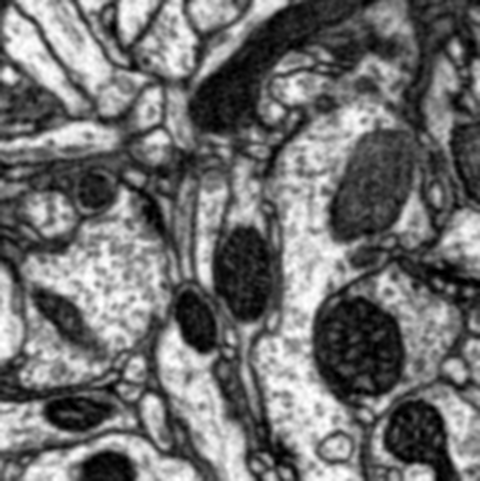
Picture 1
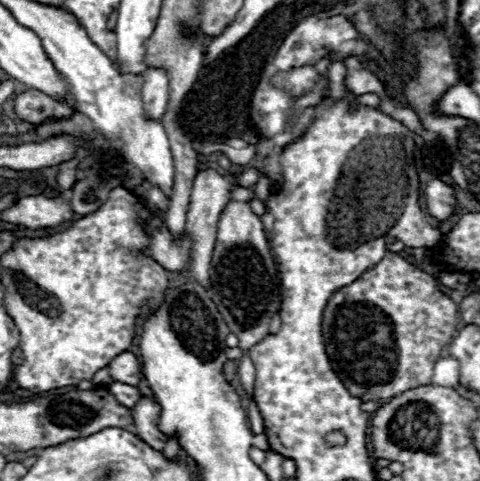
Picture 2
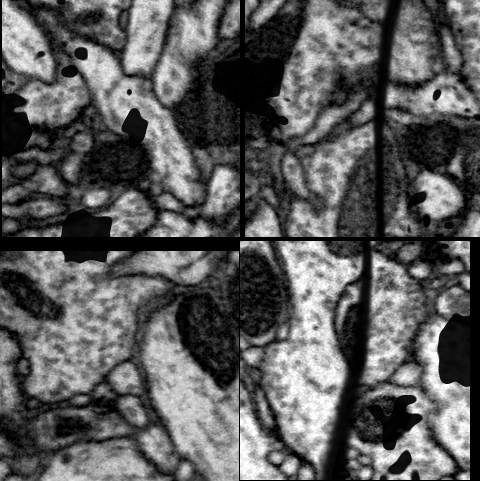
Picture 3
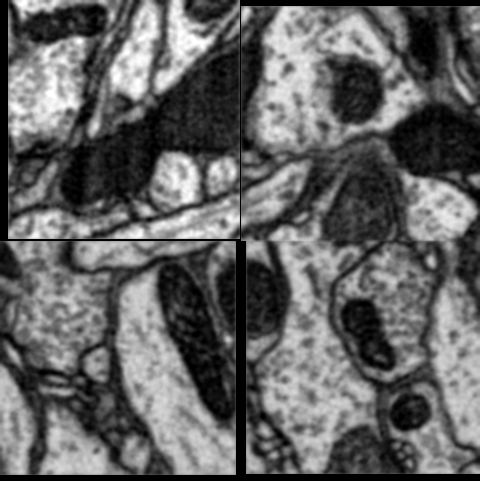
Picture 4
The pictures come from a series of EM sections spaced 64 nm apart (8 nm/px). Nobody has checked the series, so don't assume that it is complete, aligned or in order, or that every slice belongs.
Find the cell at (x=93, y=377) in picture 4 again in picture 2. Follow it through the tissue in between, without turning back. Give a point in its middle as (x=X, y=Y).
(x=125, y=368)

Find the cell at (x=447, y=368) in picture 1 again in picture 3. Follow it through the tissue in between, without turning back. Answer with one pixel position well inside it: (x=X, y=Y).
(x=410, y=375)

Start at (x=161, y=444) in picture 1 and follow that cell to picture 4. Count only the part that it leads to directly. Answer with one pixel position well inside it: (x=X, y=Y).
(x=136, y=453)

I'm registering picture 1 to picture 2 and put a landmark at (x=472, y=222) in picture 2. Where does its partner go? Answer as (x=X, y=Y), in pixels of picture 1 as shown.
(x=470, y=222)

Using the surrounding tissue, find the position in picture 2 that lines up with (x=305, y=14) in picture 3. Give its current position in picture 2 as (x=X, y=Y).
(x=287, y=16)

